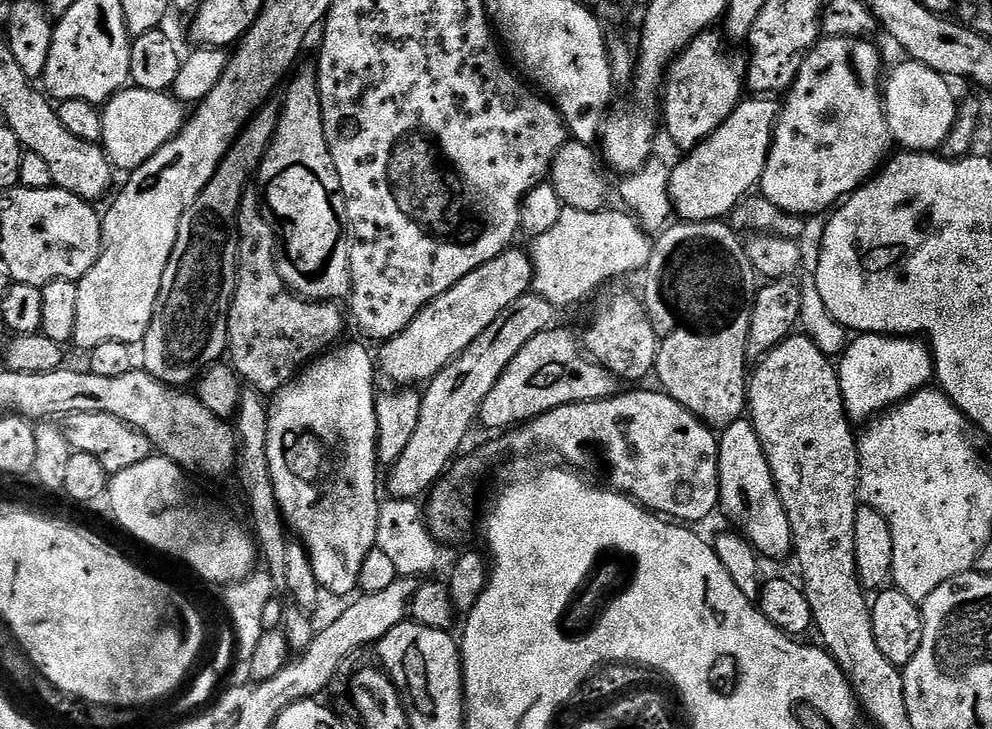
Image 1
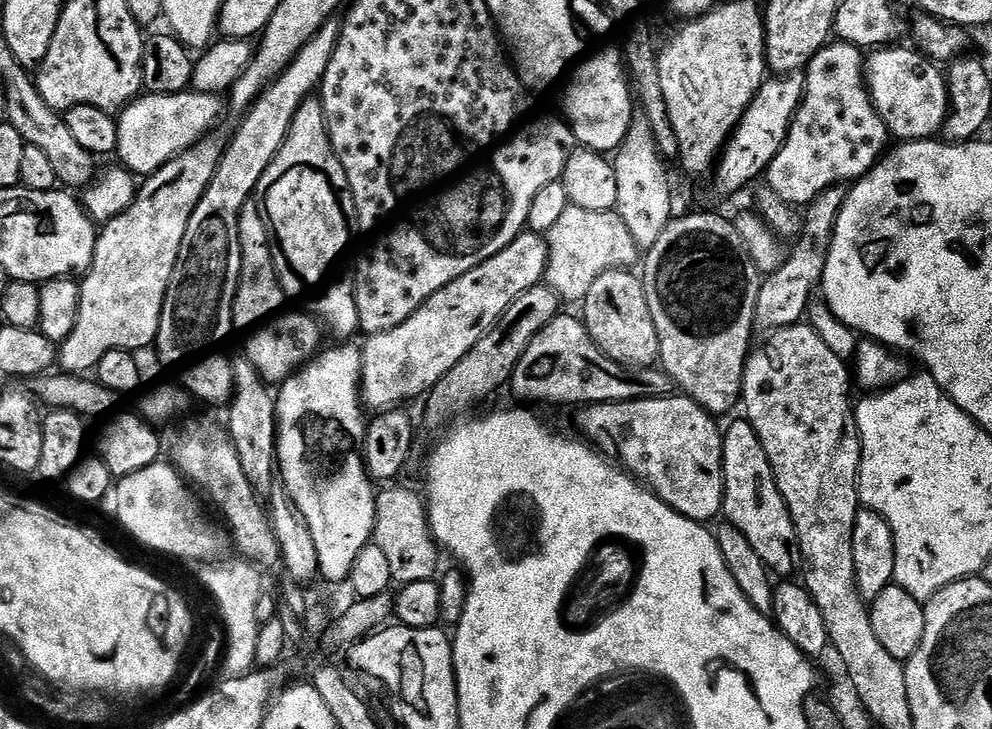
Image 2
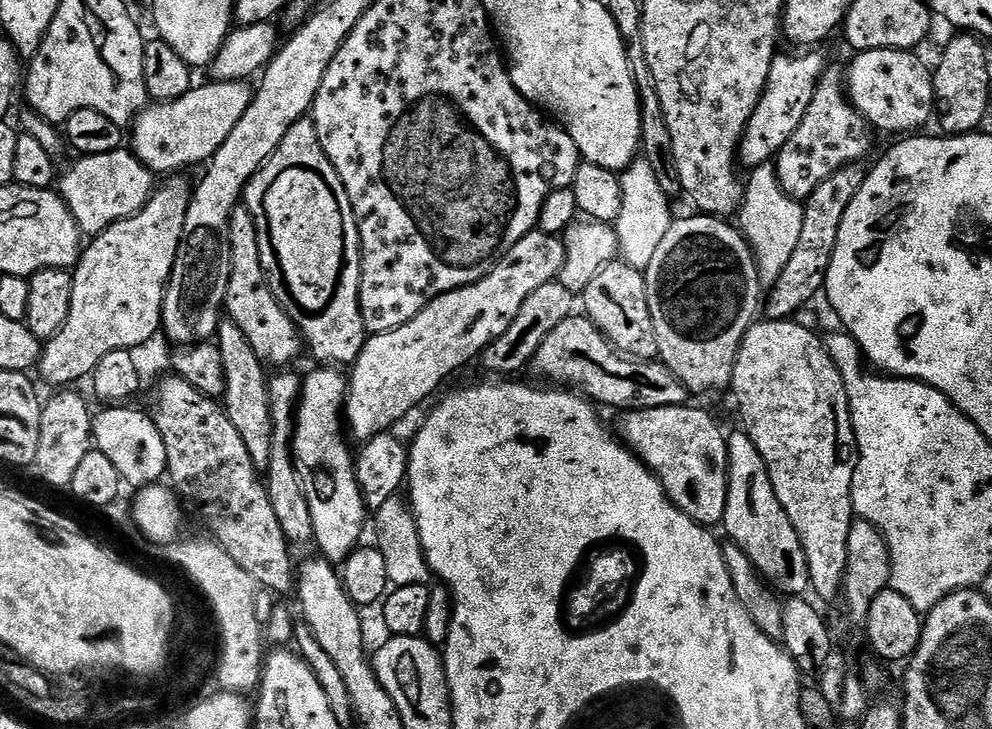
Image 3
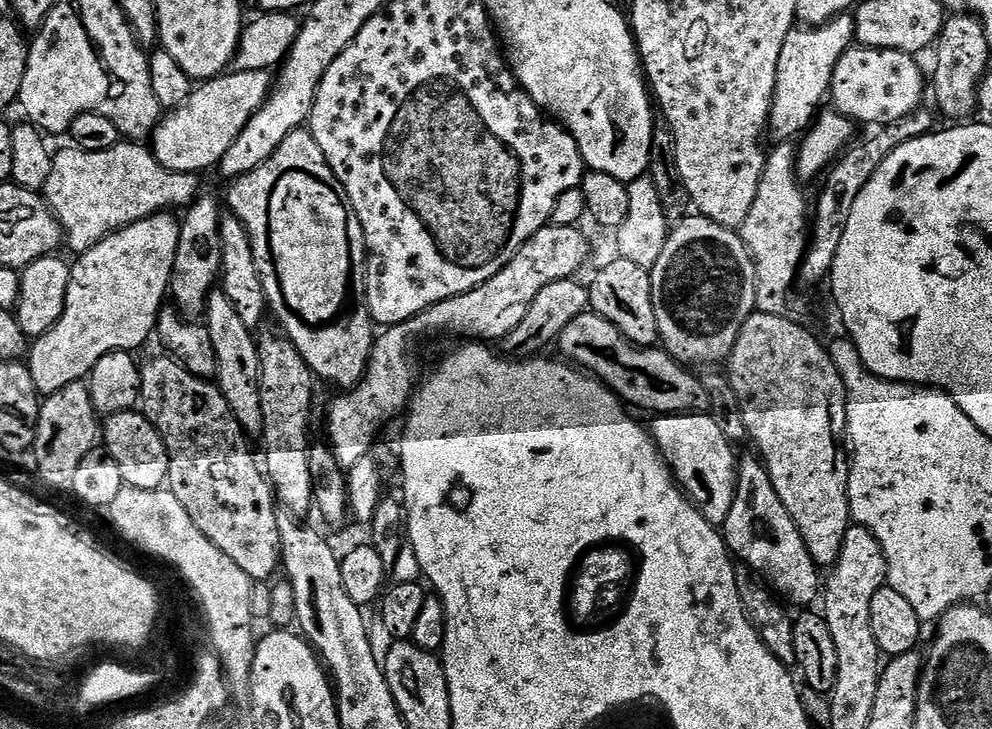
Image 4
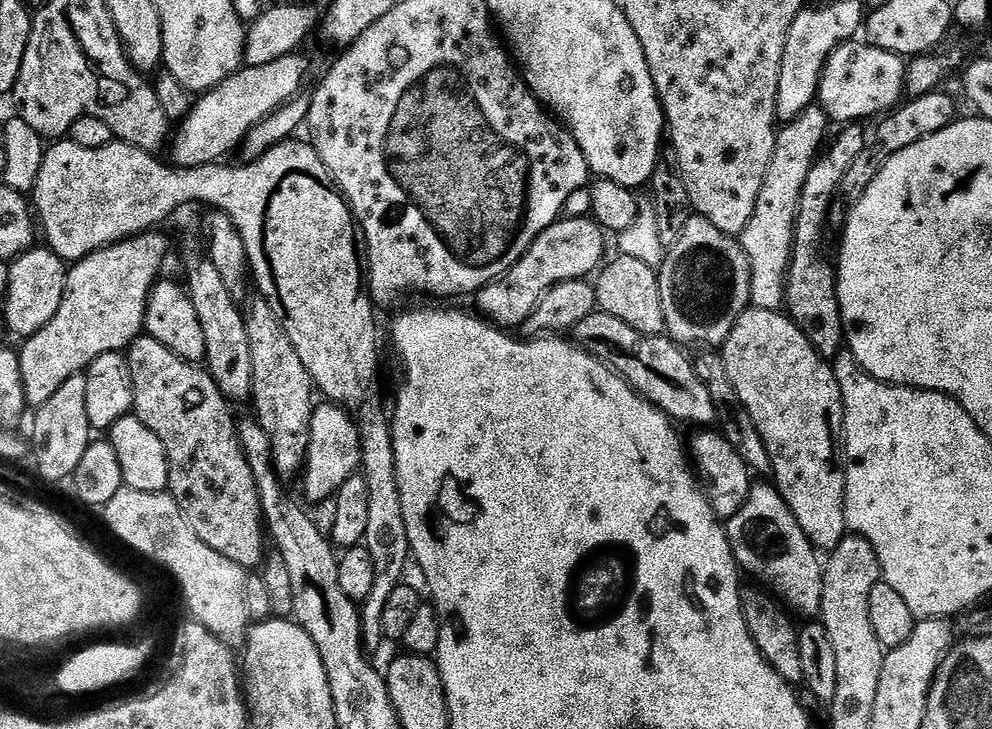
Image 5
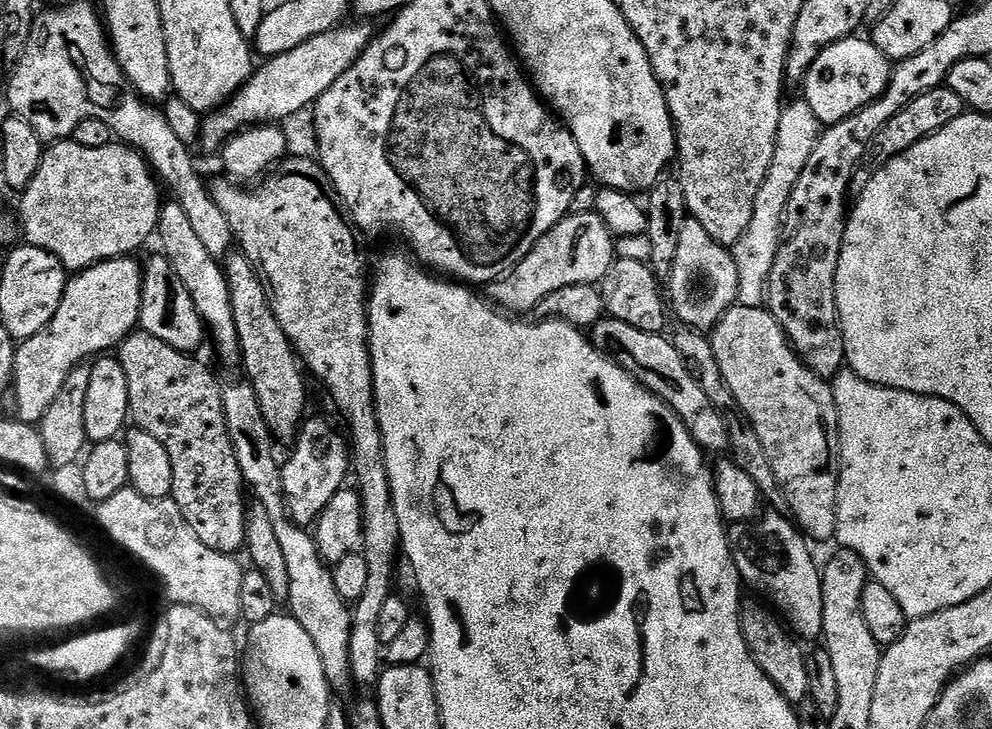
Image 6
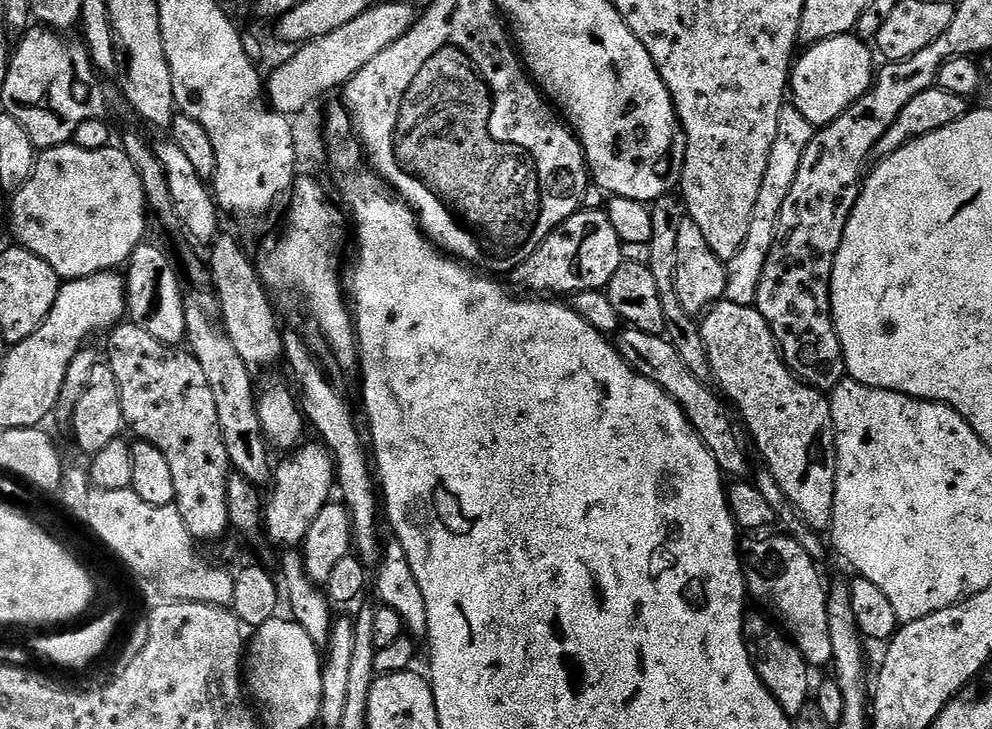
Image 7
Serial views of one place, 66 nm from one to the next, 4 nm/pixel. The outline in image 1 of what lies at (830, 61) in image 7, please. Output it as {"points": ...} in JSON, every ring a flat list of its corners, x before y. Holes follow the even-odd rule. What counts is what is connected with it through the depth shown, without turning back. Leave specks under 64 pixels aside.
{"points":[[904,58,904,61,893,70,887,73,886,79,882,84,882,95,884,97,884,117,892,131,892,139,901,149,910,152,926,152,935,153,946,142,947,135,950,134,955,124,958,97,952,93,949,81,941,74,930,70,930,66,926,66,922,62,911,58]]}

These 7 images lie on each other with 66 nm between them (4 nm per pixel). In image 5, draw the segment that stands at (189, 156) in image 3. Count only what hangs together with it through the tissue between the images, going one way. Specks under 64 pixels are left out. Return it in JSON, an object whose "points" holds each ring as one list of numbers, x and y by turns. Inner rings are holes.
{"points":[[293,54,286,58,278,58,278,62,270,62,266,66,244,66,230,78,226,78,218,86,214,86,210,91,203,93,193,103,190,114,185,120,179,121,177,130,170,140,170,152,177,165,181,168,197,168,223,161,223,156,227,152,232,152,241,147,244,137,254,126,258,126,271,116,273,112,284,107,290,101,301,95,304,79,308,76,308,64,300,57,300,54]]}

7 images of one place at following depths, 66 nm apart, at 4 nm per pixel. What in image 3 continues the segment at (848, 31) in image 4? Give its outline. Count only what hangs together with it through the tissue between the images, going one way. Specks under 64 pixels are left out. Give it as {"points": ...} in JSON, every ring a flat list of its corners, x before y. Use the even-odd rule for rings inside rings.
{"points":[[820,50,797,52,800,52,797,56,778,54,772,59,764,93,740,140,738,160,743,167,745,164,745,169,751,170,775,161,782,146,786,146,786,142,790,142,794,130,798,130,798,126,802,126,802,118,806,118,806,110,810,110,816,83,822,78,826,61]]}

